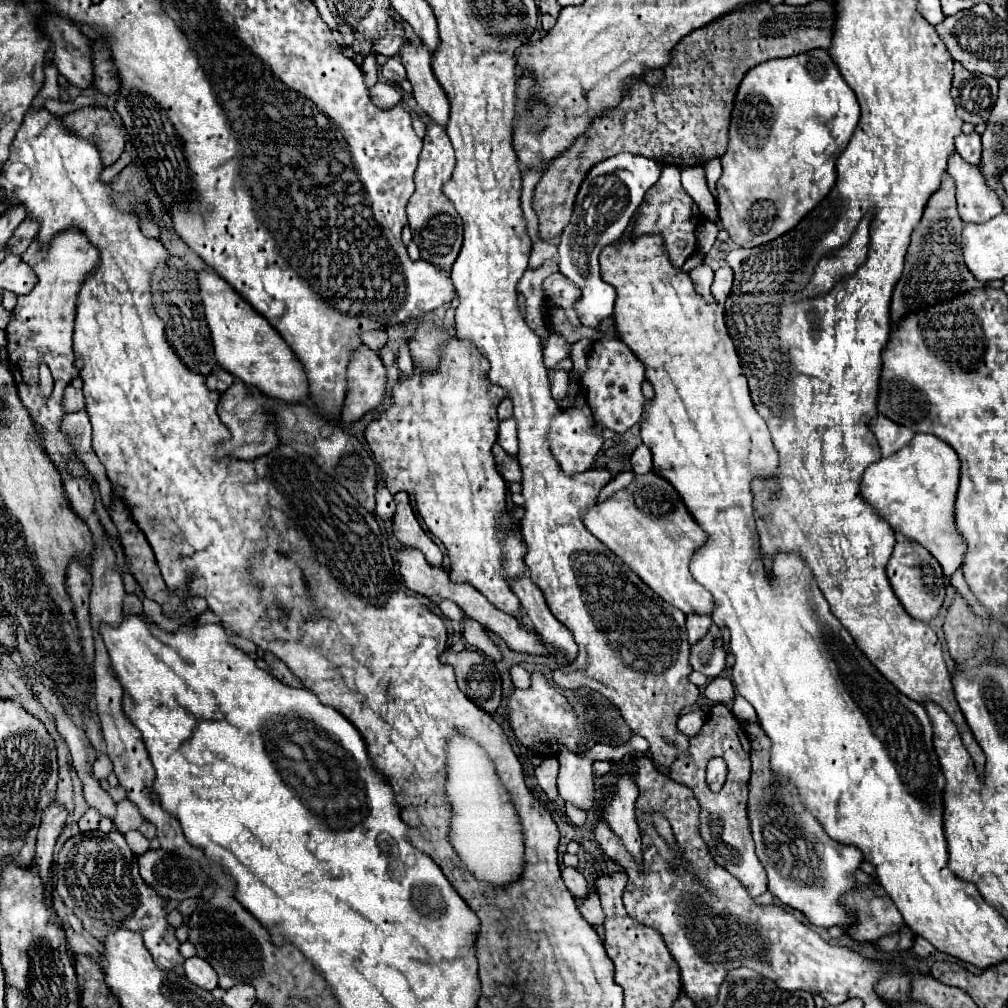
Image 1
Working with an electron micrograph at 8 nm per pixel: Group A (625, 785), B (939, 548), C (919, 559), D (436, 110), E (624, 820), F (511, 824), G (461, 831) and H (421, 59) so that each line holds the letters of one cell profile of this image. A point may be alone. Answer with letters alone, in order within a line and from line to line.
A E
B
C
D H
F G

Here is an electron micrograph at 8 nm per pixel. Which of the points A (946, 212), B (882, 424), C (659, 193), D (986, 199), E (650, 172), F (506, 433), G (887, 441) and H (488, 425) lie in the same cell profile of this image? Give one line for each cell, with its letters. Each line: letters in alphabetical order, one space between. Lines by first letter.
A
B G
C
D
E
F
H

